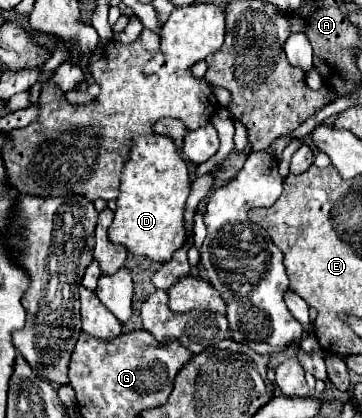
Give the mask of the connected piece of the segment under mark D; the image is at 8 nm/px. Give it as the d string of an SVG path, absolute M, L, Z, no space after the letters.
M135 136L131 140L129 158L119 176L119 196L115 218L107 230L113 244L121 244L127 252L147 256L155 262L167 262L175 250L185 244L183 208L191 192L187 164L167 136Z

